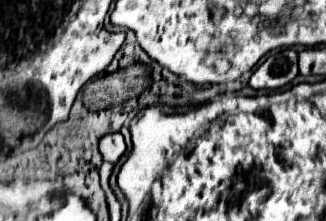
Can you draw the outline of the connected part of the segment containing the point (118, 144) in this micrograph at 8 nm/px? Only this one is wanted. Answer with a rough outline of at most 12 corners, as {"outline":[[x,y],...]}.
{"outline":[[120,132],[106,134],[100,140],[100,154],[116,164],[126,152]]}

